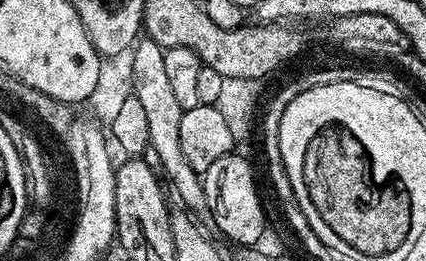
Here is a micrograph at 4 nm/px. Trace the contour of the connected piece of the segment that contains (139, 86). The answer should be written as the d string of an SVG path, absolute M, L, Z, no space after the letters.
M145 37L139 38L132 48L135 55L132 64L133 95L140 101L144 109L144 117L148 121L149 150L158 154L157 166L163 176L166 174L170 178L179 201L187 207L183 208L191 216L205 216L207 210L202 175L196 169L192 169L192 165L188 165L188 157L184 157L184 149L180 149L180 117L183 110L172 94L172 88L164 70L165 50L160 45L156 45L156 41Z

